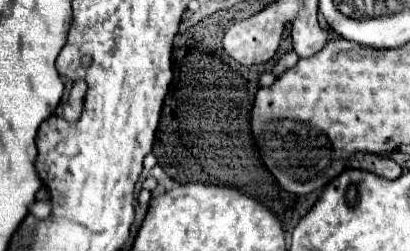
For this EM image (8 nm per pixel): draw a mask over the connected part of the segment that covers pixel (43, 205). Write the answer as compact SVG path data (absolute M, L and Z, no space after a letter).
M37 200L37 202L33 202L33 204L29 206L29 212L31 212L33 216L37 216L37 218L45 218L45 216L49 216L49 212L51 212L51 202L49 202L49 200Z

